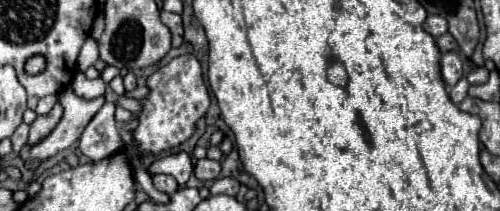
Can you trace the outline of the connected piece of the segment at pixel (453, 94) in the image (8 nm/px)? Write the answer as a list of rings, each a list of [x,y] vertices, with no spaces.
[[[466,78],[458,80],[458,84],[454,84],[454,86],[450,86],[450,88],[448,88],[448,96],[450,96],[450,100],[452,100],[454,104],[460,104],[460,102],[466,98],[468,88],[470,88],[470,84],[468,84],[468,80],[466,80]]]

